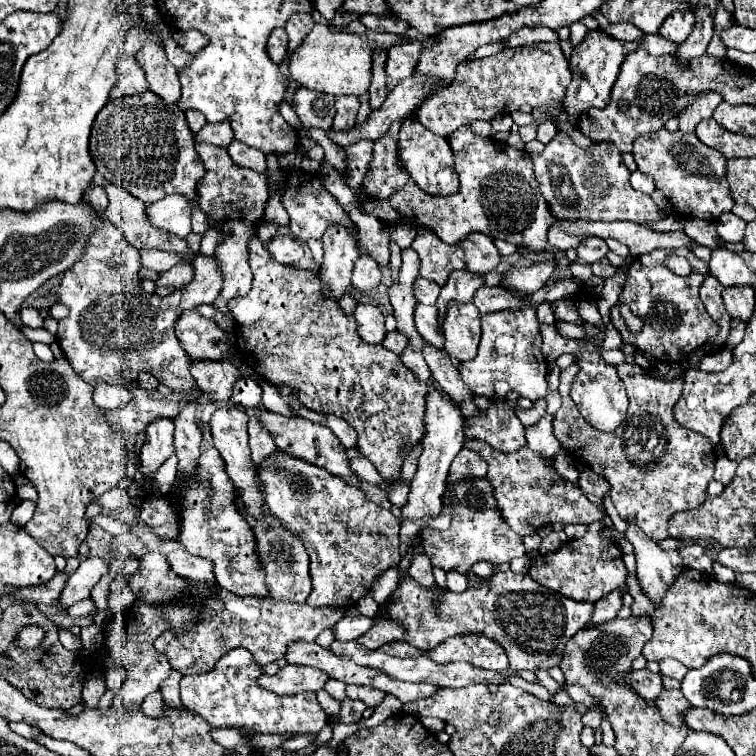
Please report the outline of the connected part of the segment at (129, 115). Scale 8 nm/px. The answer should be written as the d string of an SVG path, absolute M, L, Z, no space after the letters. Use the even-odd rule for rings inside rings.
M153 91L109 99L95 117L89 155L103 179L125 187L147 205L171 193L193 199L197 195L197 183L205 175L185 113L177 105L163 103Z

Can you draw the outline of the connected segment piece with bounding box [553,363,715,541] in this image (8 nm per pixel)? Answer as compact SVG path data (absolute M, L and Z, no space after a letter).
M575 363L561 371L559 395L563 403L553 419L555 437L577 463L591 467L611 483L611 501L625 521L641 527L653 541L671 537L667 531L669 519L679 511L697 509L707 499L707 485L715 471L715 449L711 441L685 429L673 417L673 405L683 391L683 369L677 371L673 381L663 381L643 375L637 363L619 365L617 373L627 387L629 411L623 423L611 433L587 425L571 401L569 391L577 371L579 365Z

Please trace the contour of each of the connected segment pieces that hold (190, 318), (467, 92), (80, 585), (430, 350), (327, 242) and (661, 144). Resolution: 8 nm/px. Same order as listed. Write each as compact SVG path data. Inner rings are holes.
M183 311L179 315L175 335L191 359L219 361L233 351L233 335L221 331L215 321L201 317L197 311Z
M533 43L517 49L503 49L493 57L459 63L453 83L447 89L431 95L427 103L419 107L415 119L435 135L449 137L461 125L467 125L475 119L491 121L499 113L519 111L519 107L525 103L531 107L551 101L561 103L567 83L571 83L571 71L567 69L559 43Z
M87 557L81 561L79 569L69 577L61 597L59 597L59 609L67 611L73 603L89 599L93 585L107 573L107 561L101 557Z
M423 343L423 359L425 359L427 367L431 369L433 379L443 387L443 391L447 395L451 395L453 401L463 405L465 417L479 411L471 401L471 391L467 391L467 387L463 387L461 375L457 371L457 367L453 367L453 363L445 351L439 351L439 349L431 347L429 343Z
M333 225L321 237L325 257L319 269L325 293L339 299L351 287L353 263L359 257L355 237L343 225Z
M659 129L651 135L635 139L633 157L641 173L647 173L655 179L657 189L675 203L681 215L691 215L697 219L717 219L723 211L733 209L731 195L727 191L727 181L723 179L725 159L719 151L709 149L699 143L695 133L667 131Z

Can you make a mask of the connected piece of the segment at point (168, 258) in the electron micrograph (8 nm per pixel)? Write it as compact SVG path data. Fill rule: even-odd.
M141 251L141 259L143 259L145 269L153 269L159 273L163 273L163 271L175 267L177 263L185 261L183 255L171 253L171 251Z

